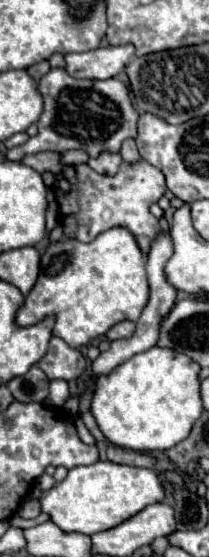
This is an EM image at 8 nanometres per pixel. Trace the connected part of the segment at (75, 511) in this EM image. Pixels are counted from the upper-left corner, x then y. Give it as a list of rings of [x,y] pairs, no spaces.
[[[97,461],[93,465],[73,467],[67,477],[41,497],[41,511],[63,531],[75,531],[93,535],[107,531],[151,503],[163,499],[163,485],[159,483],[157,471],[139,469],[129,465],[115,465],[111,461]]]

